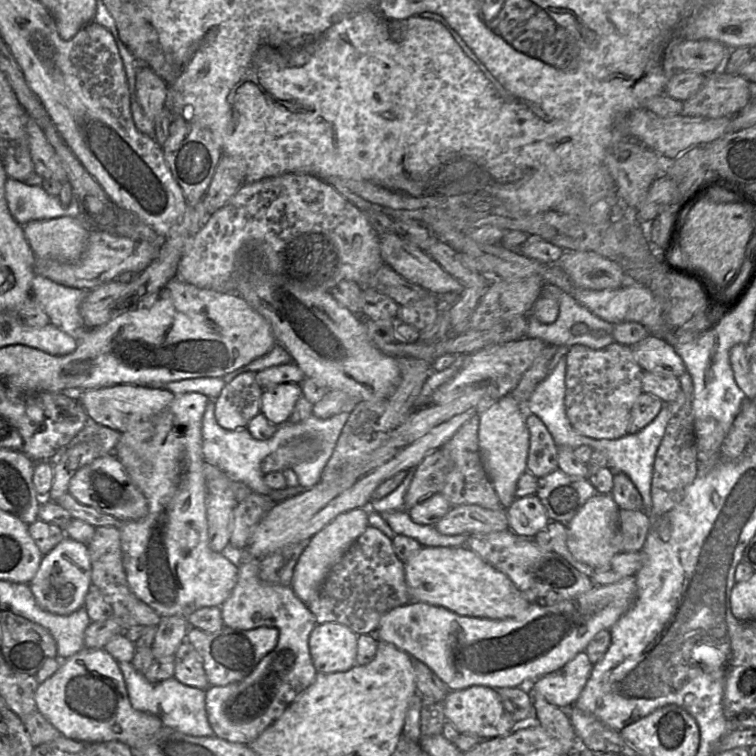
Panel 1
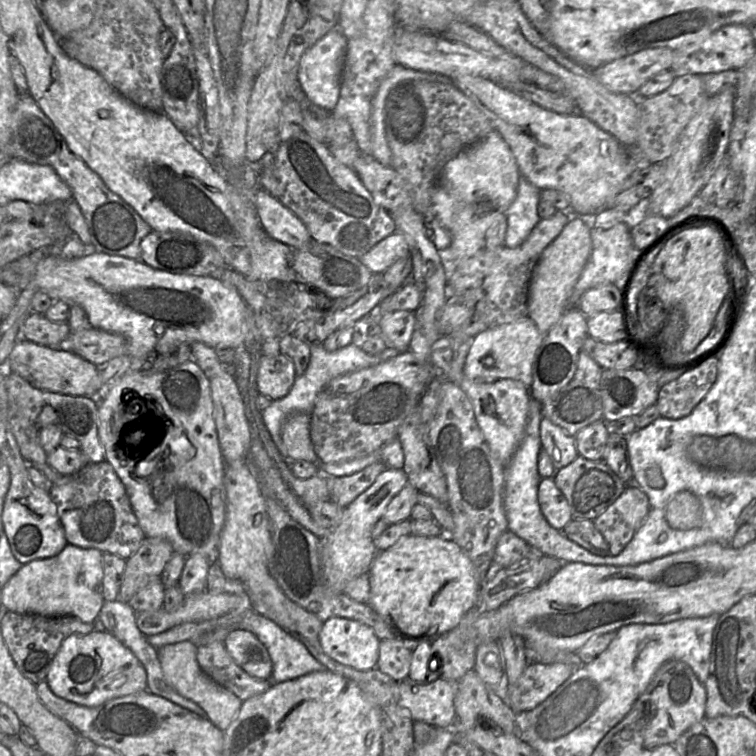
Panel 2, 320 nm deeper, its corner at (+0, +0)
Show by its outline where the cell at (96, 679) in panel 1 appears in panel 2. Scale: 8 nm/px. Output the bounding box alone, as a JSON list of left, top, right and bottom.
[45,631,147,707]

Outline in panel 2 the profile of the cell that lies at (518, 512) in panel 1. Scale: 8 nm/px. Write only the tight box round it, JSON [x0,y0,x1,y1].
[537,477,573,530]

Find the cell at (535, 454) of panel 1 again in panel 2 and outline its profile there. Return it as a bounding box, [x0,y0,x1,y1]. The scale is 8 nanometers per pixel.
[540,417,578,471]

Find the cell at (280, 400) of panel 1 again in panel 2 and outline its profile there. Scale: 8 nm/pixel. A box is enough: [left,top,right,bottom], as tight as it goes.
[256,354,296,401]

